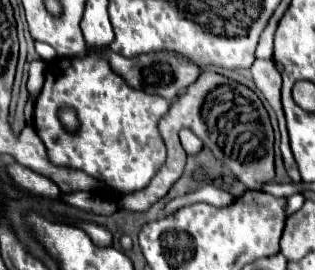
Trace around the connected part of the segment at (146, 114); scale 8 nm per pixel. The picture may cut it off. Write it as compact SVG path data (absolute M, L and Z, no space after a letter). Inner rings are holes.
M89 50L85 56L55 58L47 64L45 86L35 102L33 126L43 140L53 166L73 168L95 176L99 182L105 184L109 192L113 192L115 198L121 198L119 194L129 194L145 188L165 164L165 144L157 124L167 114L167 110L169 102L165 98L157 98L155 94L145 94L141 90L125 86L125 82L121 82L121 78L117 78L117 74L109 70L109 64L103 58L99 58L97 50ZM61 108L73 108L77 112L79 126L75 132L67 132L61 124Z

